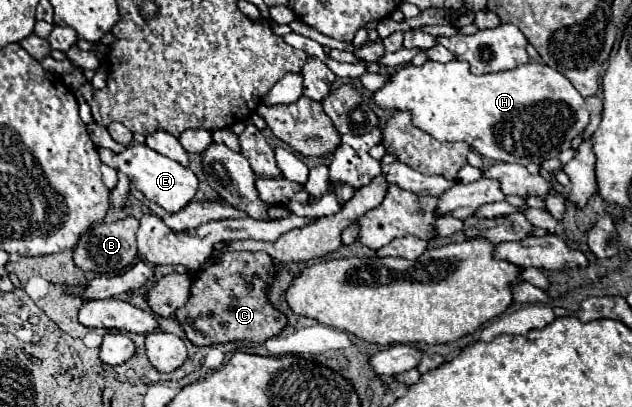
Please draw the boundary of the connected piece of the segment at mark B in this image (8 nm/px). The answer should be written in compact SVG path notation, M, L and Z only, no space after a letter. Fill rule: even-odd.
M126 217L110 225L106 223L92 225L92 229L82 233L80 241L74 247L76 267L90 273L104 273L104 275L122 273L136 259L136 231L138 231L138 221L134 217Z

